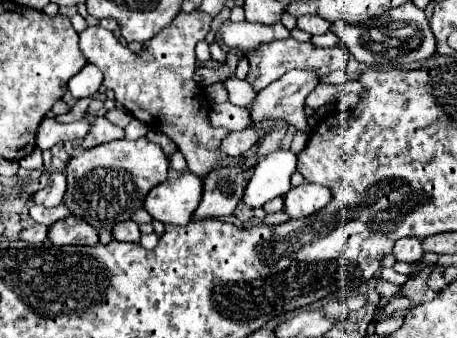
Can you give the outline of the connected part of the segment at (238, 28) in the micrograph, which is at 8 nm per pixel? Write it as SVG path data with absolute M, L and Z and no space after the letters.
M250 21L230 22L228 25L223 25L219 33L225 45L230 49L238 49L242 55L246 55L250 49L256 49L264 43L290 37L290 31L282 23L260 25Z

